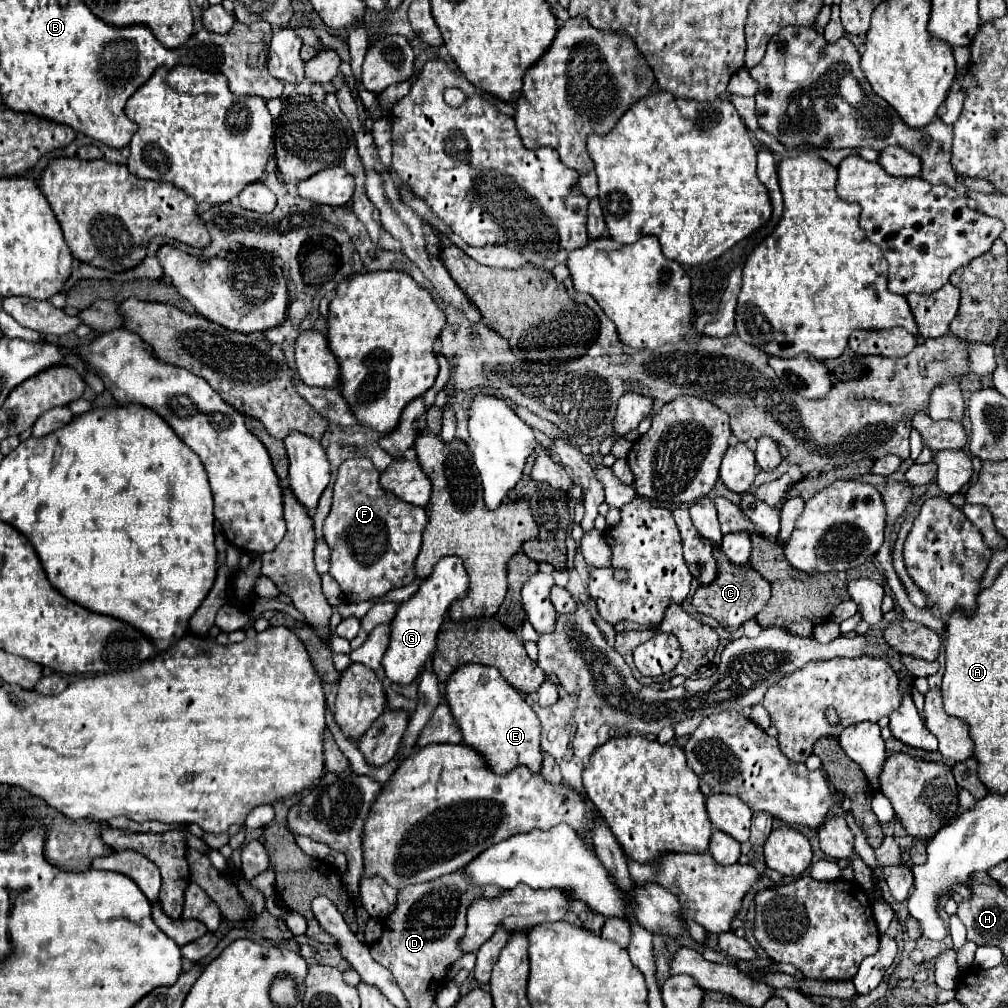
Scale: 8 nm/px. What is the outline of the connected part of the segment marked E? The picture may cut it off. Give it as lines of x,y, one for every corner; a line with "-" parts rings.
465,663
457,667
445,683
445,701
449,703
451,715
463,733
463,743
479,751
493,771
503,775
517,765
527,765
531,771
541,769
539,719
523,695
505,683
503,675
499,675
495,667
479,663

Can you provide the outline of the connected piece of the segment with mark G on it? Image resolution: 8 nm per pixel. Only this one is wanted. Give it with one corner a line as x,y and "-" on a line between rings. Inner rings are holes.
455,555
441,557
437,561
437,565
433,567
431,575
421,579
417,593
399,605
395,617
389,623
389,629
391,629
389,647
383,655
383,669
385,669
385,675
389,677
389,681
407,685
421,673
423,665
435,651
435,639
437,639
439,627
443,623
445,611
449,609
449,605
455,599
461,599
467,595
467,583
469,583
469,579
467,579
461,559

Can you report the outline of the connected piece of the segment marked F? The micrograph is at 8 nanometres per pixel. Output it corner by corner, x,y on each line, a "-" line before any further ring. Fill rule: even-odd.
349,459
341,463
337,481
333,487
333,505
323,523
323,535
331,549
331,569
329,575
339,583
342,596
349,603
359,603
375,597
383,597
395,587
403,587
415,581
413,559
421,547
421,533
427,523
425,509
411,505
397,495
385,491
379,485
379,471
371,459

